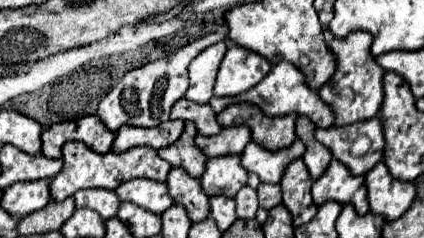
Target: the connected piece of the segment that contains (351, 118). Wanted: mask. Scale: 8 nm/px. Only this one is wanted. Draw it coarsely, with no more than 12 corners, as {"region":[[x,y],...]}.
{"region":[[371,34],[335,38],[337,74],[319,90],[335,126],[377,116],[383,74]]}

